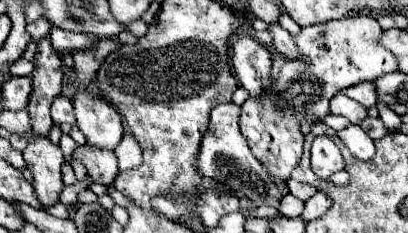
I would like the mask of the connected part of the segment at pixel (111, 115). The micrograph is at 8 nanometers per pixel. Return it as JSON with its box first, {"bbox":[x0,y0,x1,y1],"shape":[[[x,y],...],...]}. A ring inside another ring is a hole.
{"bbox":[74,91,124,151],"shape":[[[88,91],[74,95],[76,125],[86,137],[86,143],[96,149],[114,151],[122,139],[124,125],[120,113],[102,97],[94,97]]]}

